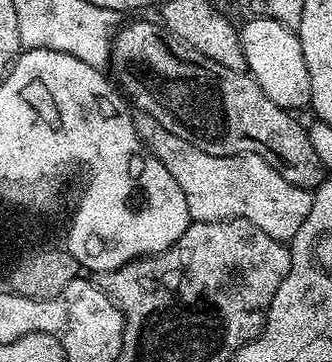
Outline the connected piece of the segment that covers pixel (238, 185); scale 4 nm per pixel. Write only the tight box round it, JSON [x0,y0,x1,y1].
[133,110,313,242]

